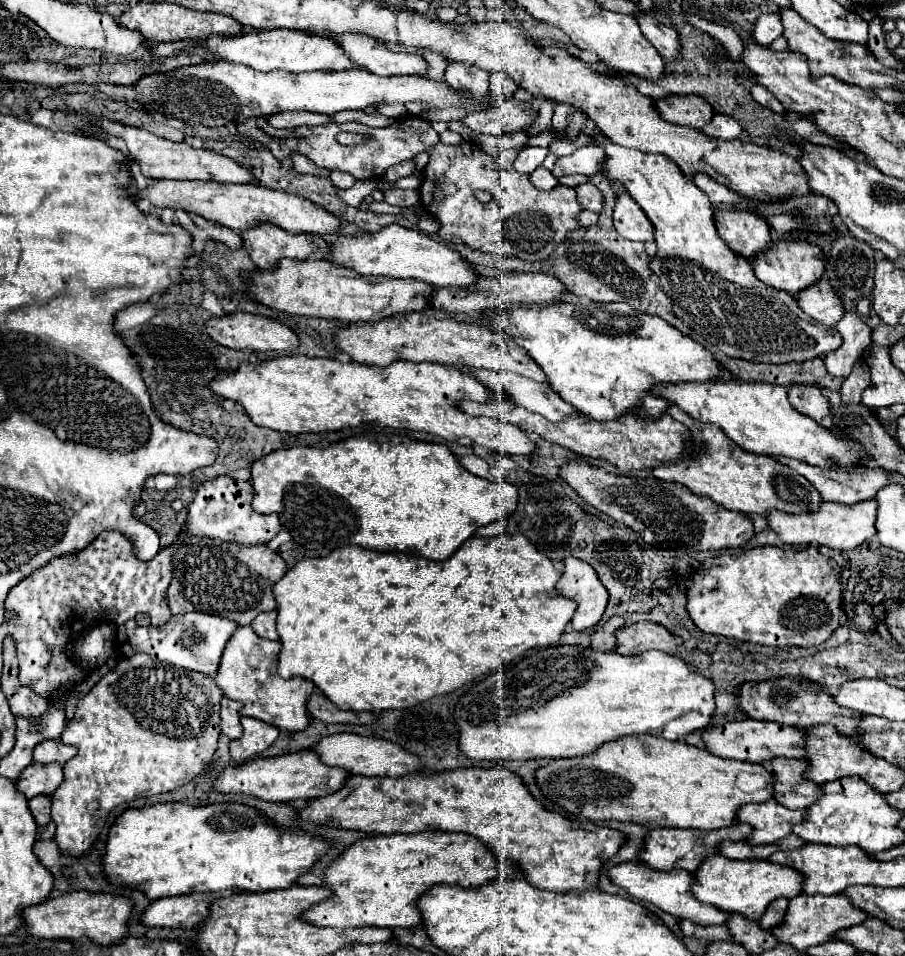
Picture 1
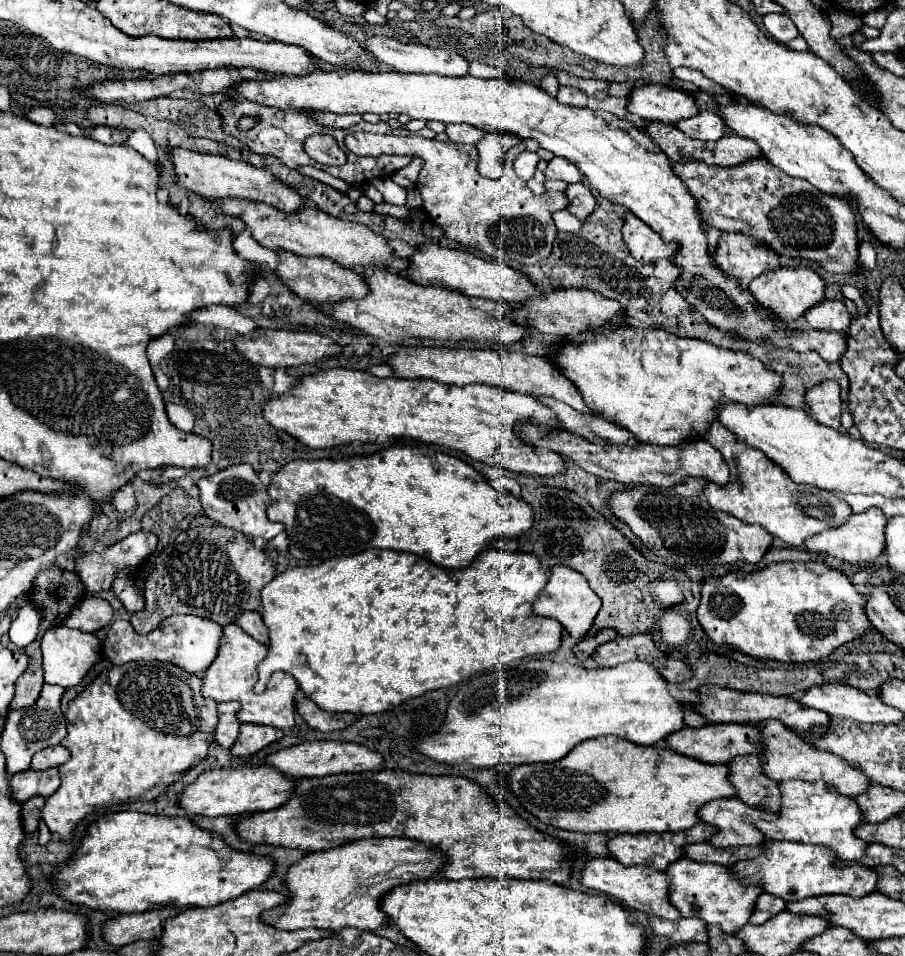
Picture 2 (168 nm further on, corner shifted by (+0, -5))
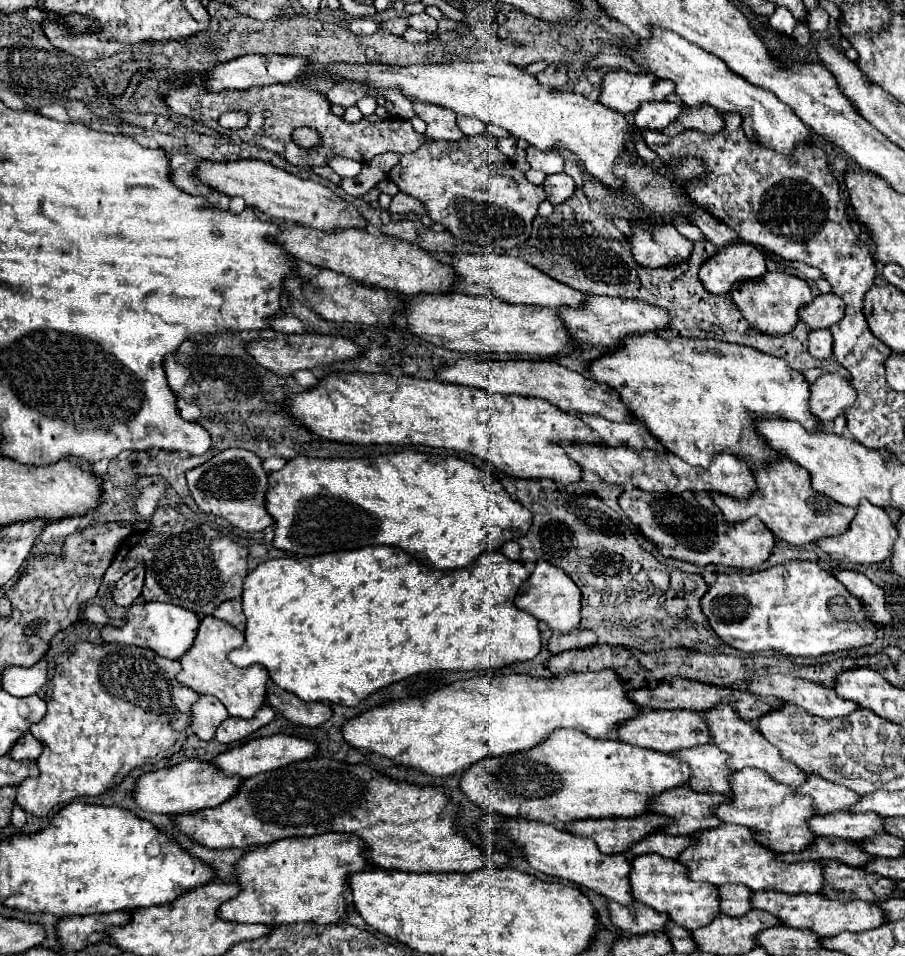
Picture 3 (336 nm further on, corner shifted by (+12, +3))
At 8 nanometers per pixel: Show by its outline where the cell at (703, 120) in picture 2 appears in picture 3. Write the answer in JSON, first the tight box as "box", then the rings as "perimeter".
{"box":[636,102,684,130],"perimeter":[[[656,102],[656,104],[642,104],[636,114],[636,126],[640,130],[662,130],[668,124],[672,124],[680,112],[684,110],[684,104],[674,104],[674,102]]]}

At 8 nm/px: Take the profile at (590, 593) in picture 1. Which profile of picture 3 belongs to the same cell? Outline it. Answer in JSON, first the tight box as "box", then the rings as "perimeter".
{"box":[516,560,582,634],"perimeter":[[[538,560],[532,576],[518,590],[516,606],[532,614],[540,622],[546,622],[554,632],[568,634],[580,624],[580,600],[582,600],[580,588],[572,582],[572,578],[566,572],[562,572],[562,568],[552,566],[546,560]]]}

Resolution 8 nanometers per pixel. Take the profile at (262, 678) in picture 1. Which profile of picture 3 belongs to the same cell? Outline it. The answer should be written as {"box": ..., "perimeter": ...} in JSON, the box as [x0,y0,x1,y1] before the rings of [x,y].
{"box":[178,616,270,718],"perimeter":[[[206,616],[200,622],[198,636],[190,648],[190,652],[180,658],[182,672],[178,674],[180,684],[196,690],[198,694],[216,696],[228,710],[230,716],[252,718],[262,706],[266,706],[266,684],[270,680],[268,670],[260,664],[252,664],[248,668],[238,668],[228,660],[228,652],[240,648],[240,632],[232,628],[228,622],[222,622],[214,616]]]}

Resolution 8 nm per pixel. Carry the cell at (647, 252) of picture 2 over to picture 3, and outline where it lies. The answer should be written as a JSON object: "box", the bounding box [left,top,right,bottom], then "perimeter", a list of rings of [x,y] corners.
{"box":[630,222,692,268],"perimeter":[[[632,222],[630,232],[630,252],[640,266],[664,268],[668,264],[680,264],[692,254],[692,242],[670,224]]]}

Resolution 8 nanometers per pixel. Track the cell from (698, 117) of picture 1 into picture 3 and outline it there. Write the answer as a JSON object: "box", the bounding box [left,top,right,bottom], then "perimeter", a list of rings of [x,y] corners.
{"box":[600,70,674,114],"perimeter":[[[624,70],[608,72],[602,82],[600,102],[620,114],[632,114],[644,102],[662,102],[674,94],[672,80],[662,80],[650,72],[630,74]]]}

